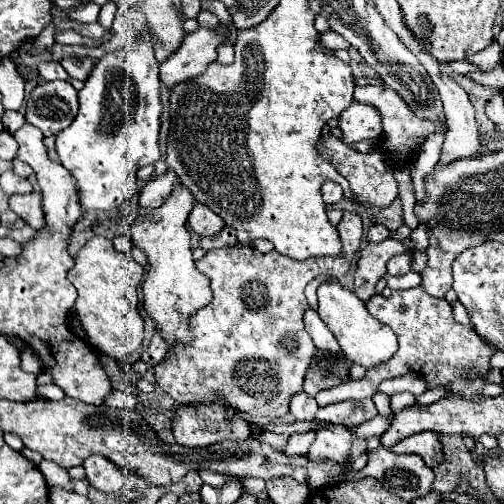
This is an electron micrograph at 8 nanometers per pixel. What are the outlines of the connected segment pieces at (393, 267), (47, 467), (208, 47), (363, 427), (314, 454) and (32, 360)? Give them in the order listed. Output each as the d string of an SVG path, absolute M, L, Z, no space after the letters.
M405 251L401 255L395 255L389 263L387 263L387 273L389 275L405 275L411 271L411 259L413 259L413 253L411 251Z
M41 461L39 463L39 469L45 477L45 481L51 485L51 487L63 487L67 491L73 491L73 479L69 477L67 469L59 467L59 465L53 465L49 461Z
M199 27L185 37L185 43L167 61L161 63L161 81L167 89L177 83L195 79L207 71L207 65L217 59L217 45L225 43L223 27L219 31L209 31Z
M373 417L371 421L357 425L357 429L353 429L353 433L359 439L369 439L369 437L379 437L381 431L385 431L385 427L389 427L389 417Z
M329 425L317 431L313 445L307 451L309 461L345 463L351 457L351 431L343 425Z
M29 345L21 351L21 365L23 365L29 373L35 373L35 375L39 375L39 373L41 373L39 357L37 357L37 353L35 353Z

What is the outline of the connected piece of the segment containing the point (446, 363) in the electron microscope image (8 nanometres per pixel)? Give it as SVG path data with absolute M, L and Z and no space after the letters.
M405 289L393 291L389 299L377 299L375 295L373 299L367 301L367 311L375 319L393 329L393 333L399 339L399 351L391 359L375 367L369 367L367 375L361 381L349 381L333 389L319 391L315 399L320 407L339 403L345 399L373 397L381 381L411 371L423 375L423 379L427 381L427 389L445 387L449 395L461 395L465 399L483 395L485 375L491 369L489 359L493 357L495 349L489 343L485 343L471 327L457 323L445 299L435 299L429 293L425 293L424 289Z

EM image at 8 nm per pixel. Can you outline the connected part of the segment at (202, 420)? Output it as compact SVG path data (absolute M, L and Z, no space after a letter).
M195 403L195 405L183 405L177 409L177 415L173 419L173 435L179 445L193 449L193 447L209 447L225 439L231 439L231 441L247 439L251 435L251 427L247 421L239 417L239 411L229 411L227 407L221 407L221 403L201 405L201 409L197 409L197 403Z

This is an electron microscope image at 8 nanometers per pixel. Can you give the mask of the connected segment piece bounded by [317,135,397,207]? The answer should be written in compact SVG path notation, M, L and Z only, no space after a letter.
M327 135L327 137L319 139L317 149L351 183L351 189L353 189L353 193L355 193L355 197L357 197L357 201L361 205L367 205L367 207L387 207L397 197L397 183L395 183L395 177L393 177L393 169L387 163L389 161L387 155L383 155L381 151L359 153L359 151L343 145L333 135Z

